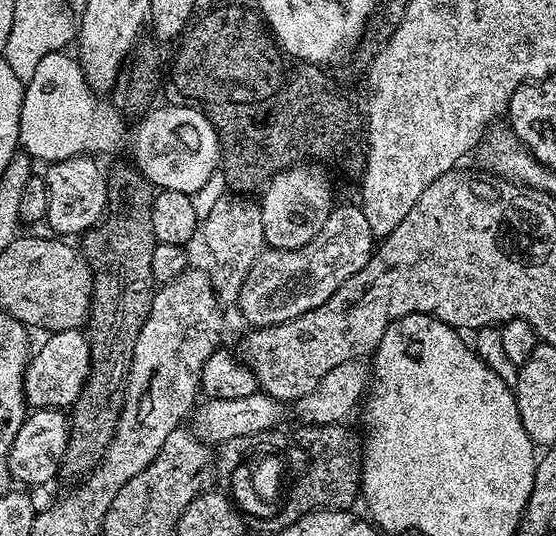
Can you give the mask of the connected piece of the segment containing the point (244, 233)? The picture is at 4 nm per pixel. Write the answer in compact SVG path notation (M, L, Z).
M223 195L212 206L210 214L203 219L202 238L203 234L206 248L214 262L214 268L209 271L212 289L223 303L235 303L254 260L265 245L259 203L248 196Z

